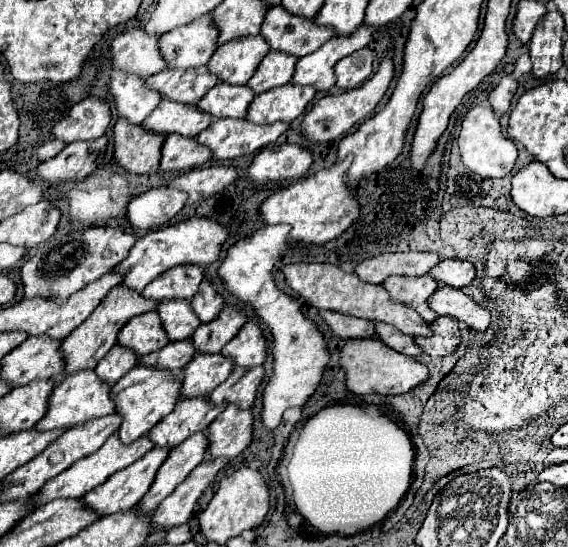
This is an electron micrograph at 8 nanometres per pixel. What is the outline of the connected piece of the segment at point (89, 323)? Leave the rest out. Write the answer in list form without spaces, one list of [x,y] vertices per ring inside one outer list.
[[[113,287],[107,297],[99,303],[99,307],[69,335],[61,341],[61,355],[63,355],[63,361],[65,361],[65,367],[63,367],[63,379],[73,375],[73,373],[79,373],[79,371],[93,371],[97,367],[97,363],[103,359],[105,353],[109,353],[109,349],[115,345],[115,339],[117,339],[117,333],[119,329],[129,321],[133,319],[135,315],[141,315],[141,313],[147,313],[151,311],[155,305],[153,301],[147,301],[143,299],[139,293],[133,293],[125,287]]]

